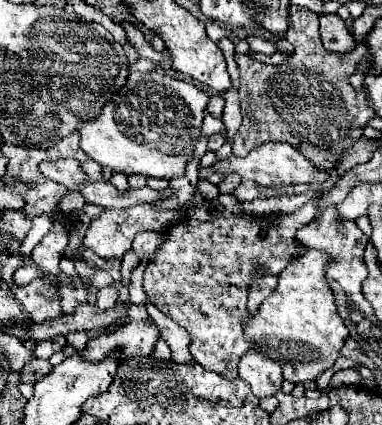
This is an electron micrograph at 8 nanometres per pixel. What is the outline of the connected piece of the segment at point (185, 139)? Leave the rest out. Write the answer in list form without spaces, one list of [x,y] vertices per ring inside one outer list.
[[[130,72],[126,86],[114,94],[110,102],[102,108],[102,114],[90,122],[82,122],[78,128],[80,132],[80,148],[98,164],[112,168],[114,172],[124,172],[124,174],[144,174],[144,176],[154,176],[154,178],[176,178],[186,172],[186,166],[190,160],[194,160],[194,146],[196,140],[200,140],[200,126],[202,126],[202,116],[204,108],[208,106],[210,96],[208,92],[196,88],[190,82],[170,78],[166,74],[154,72],[154,74],[144,74],[144,72]]]

